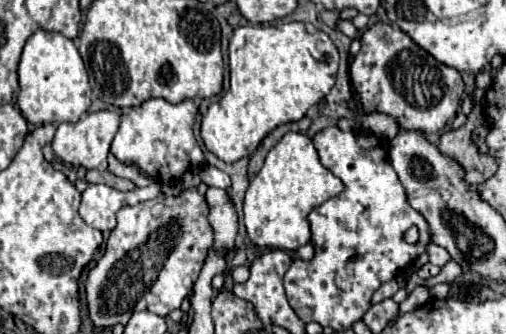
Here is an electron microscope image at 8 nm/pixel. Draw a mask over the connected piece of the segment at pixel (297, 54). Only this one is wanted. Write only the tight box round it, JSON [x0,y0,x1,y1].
[202,22,338,162]

